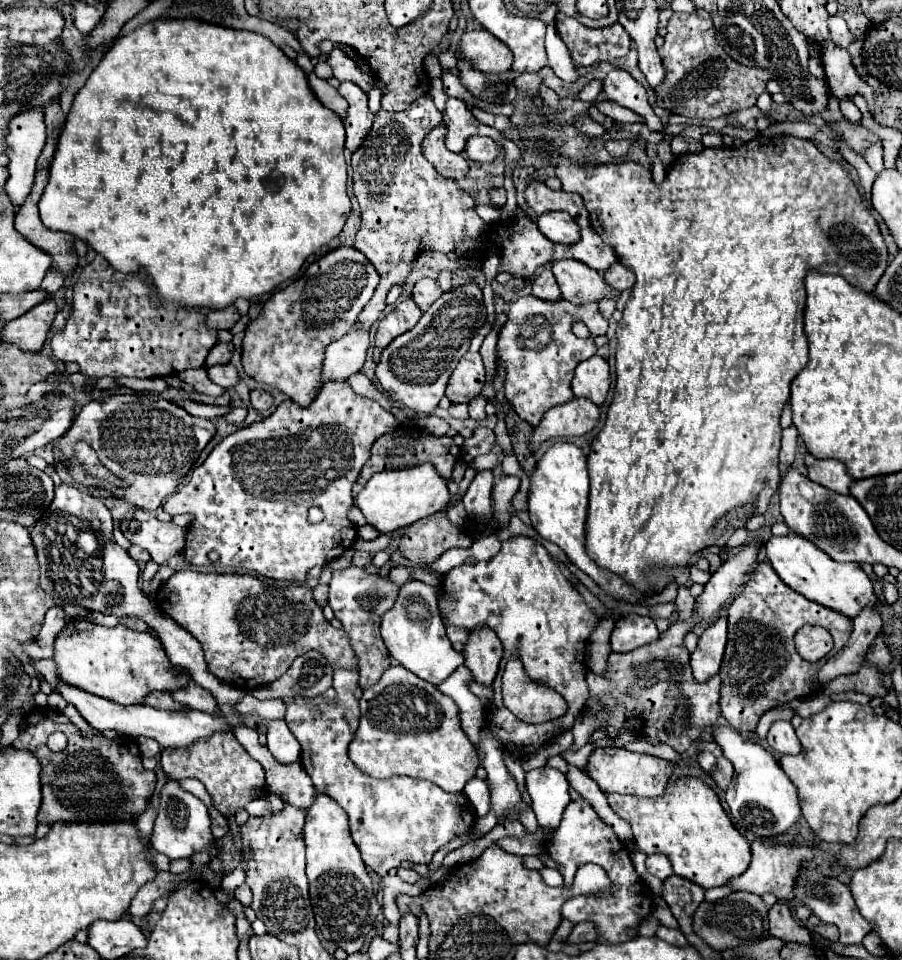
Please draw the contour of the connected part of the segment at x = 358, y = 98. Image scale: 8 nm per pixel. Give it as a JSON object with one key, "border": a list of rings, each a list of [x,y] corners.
{"border":[[[340,82],[338,92],[348,102],[346,116],[342,116],[342,124],[346,126],[346,150],[354,152],[366,138],[374,114],[368,108],[368,96],[360,86],[354,86],[354,82]]]}

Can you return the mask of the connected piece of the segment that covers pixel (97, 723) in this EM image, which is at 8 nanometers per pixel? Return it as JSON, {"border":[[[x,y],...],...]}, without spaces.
{"border":[[[58,682],[58,692],[64,696],[66,702],[74,704],[78,708],[78,712],[82,714],[82,718],[94,726],[96,730],[118,730],[122,734],[128,736],[146,736],[146,738],[154,738],[162,748],[184,748],[194,744],[196,740],[202,738],[210,738],[216,732],[232,732],[232,724],[222,716],[222,714],[208,714],[208,712],[200,712],[194,708],[184,708],[184,710],[158,710],[152,706],[144,706],[144,704],[132,704],[132,706],[120,706],[114,704],[106,698],[88,694],[84,690],[72,688],[64,682]]]}

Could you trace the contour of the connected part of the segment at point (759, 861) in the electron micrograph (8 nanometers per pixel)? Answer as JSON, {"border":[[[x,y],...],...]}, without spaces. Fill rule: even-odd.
{"border":[[[756,839],[750,844],[751,862],[748,870],[744,874],[740,874],[738,878],[732,878],[728,884],[734,890],[742,890],[742,892],[752,892],[752,894],[774,894],[778,900],[784,900],[792,894],[792,884],[794,878],[802,866],[804,860],[812,858],[812,850],[806,846],[792,846],[785,844],[775,844],[774,846],[765,846],[761,839]]]}

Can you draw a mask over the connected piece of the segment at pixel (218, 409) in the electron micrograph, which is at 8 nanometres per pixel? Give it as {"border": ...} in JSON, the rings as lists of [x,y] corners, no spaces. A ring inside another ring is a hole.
{"border":[[[172,400],[180,406],[184,406],[190,414],[194,416],[204,416],[204,418],[216,418],[216,416],[222,416],[231,410],[233,407],[228,406],[208,406],[208,404],[196,404],[196,402],[188,402],[188,400]]]}

